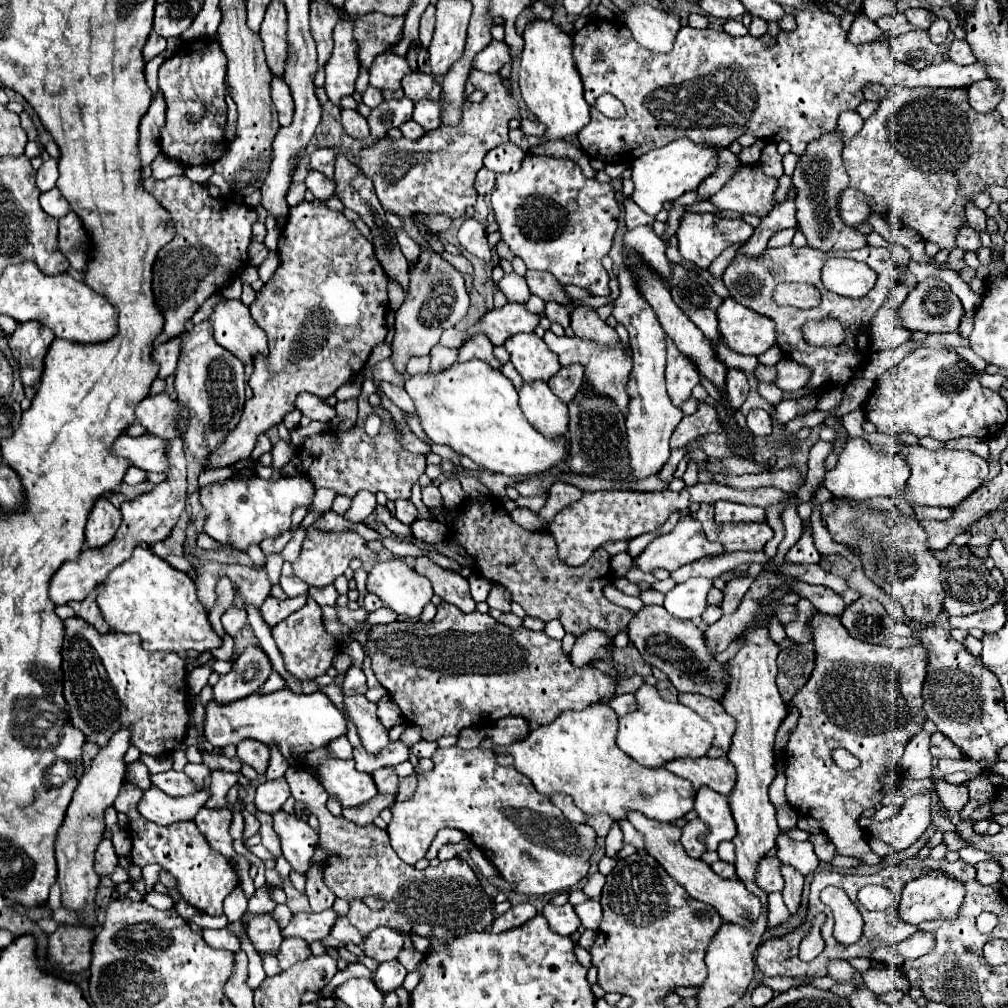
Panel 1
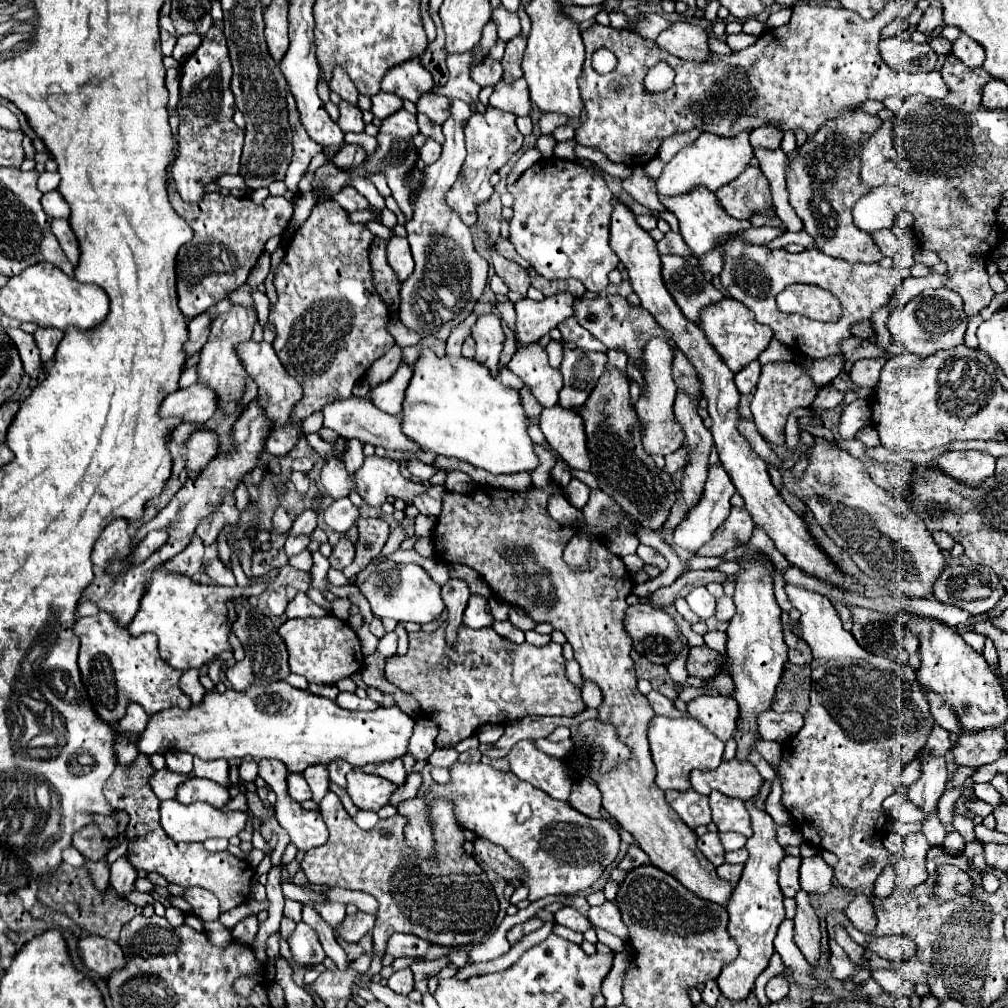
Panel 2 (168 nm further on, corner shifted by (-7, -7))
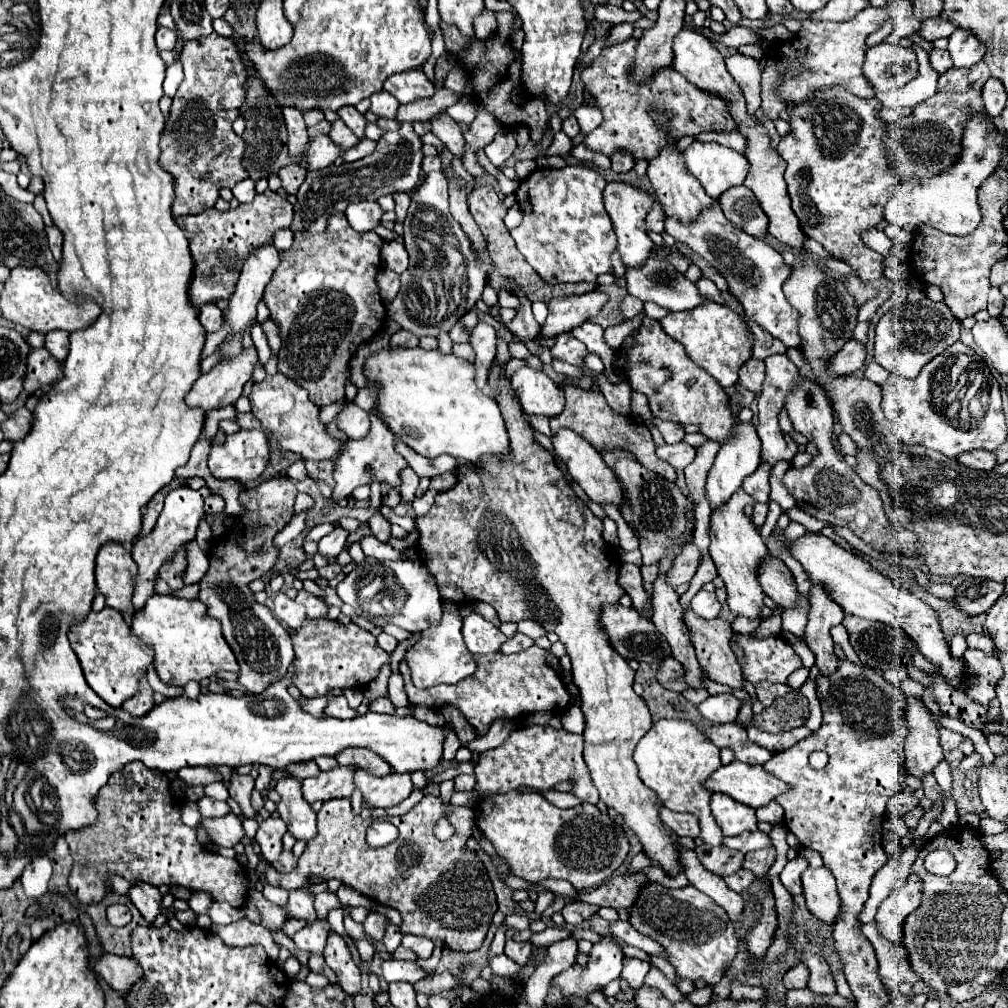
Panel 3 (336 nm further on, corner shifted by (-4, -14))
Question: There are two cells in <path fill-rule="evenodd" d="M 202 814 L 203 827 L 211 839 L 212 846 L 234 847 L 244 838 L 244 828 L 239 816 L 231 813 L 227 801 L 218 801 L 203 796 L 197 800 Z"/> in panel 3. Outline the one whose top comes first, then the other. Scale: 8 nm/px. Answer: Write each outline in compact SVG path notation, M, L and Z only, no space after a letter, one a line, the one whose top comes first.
M203 796L197 803L203 819L226 817L227 814L231 814L227 801L222 802Z
M233 813L226 817L203 819L200 825L207 831L214 847L234 847L244 838L242 821Z

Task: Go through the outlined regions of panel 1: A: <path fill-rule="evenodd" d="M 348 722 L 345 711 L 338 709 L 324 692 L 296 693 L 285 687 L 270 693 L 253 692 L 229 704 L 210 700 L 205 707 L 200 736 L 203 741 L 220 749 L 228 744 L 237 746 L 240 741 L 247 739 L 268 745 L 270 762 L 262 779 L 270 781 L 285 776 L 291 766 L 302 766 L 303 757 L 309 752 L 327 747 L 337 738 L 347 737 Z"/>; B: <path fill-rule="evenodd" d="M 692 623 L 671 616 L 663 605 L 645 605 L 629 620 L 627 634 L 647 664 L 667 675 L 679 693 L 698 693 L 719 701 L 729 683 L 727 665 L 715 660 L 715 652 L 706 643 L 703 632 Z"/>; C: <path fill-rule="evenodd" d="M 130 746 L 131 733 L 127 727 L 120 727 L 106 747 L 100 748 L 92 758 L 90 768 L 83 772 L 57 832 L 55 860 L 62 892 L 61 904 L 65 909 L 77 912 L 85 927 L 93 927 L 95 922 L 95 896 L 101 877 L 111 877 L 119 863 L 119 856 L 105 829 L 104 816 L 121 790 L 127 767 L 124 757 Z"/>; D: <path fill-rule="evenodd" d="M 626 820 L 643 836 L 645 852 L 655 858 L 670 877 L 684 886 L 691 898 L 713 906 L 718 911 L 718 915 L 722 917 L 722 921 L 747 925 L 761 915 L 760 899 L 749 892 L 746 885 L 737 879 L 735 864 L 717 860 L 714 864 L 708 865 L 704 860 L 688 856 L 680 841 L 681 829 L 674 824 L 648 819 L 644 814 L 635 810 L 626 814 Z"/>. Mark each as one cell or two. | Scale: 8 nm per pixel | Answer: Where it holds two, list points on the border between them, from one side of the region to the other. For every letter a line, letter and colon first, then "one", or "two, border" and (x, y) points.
A: two, border (268, 746), (273, 743), (290, 766)
B: one
C: two, border (106, 834), (94, 849), (93, 867), (100, 877)
D: two, border (711, 865), (710, 867), (722, 877), (736, 879)

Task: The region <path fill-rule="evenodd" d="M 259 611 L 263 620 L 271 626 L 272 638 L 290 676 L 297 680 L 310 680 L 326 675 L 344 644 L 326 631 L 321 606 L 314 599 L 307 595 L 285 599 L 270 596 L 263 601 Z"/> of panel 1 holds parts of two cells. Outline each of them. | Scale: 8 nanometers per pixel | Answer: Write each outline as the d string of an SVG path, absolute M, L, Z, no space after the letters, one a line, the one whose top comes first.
M300 595L293 598L286 597L285 599L278 599L270 596L263 601L259 611L262 613L263 620L268 626L274 627L278 622L288 618L290 614L305 607L308 600L307 595Z
M310 597L305 607L271 627L271 635L278 651L282 654L286 670L297 680L310 680L325 676L326 671L333 666L332 661L335 656L339 654L344 645L326 631L321 606Z

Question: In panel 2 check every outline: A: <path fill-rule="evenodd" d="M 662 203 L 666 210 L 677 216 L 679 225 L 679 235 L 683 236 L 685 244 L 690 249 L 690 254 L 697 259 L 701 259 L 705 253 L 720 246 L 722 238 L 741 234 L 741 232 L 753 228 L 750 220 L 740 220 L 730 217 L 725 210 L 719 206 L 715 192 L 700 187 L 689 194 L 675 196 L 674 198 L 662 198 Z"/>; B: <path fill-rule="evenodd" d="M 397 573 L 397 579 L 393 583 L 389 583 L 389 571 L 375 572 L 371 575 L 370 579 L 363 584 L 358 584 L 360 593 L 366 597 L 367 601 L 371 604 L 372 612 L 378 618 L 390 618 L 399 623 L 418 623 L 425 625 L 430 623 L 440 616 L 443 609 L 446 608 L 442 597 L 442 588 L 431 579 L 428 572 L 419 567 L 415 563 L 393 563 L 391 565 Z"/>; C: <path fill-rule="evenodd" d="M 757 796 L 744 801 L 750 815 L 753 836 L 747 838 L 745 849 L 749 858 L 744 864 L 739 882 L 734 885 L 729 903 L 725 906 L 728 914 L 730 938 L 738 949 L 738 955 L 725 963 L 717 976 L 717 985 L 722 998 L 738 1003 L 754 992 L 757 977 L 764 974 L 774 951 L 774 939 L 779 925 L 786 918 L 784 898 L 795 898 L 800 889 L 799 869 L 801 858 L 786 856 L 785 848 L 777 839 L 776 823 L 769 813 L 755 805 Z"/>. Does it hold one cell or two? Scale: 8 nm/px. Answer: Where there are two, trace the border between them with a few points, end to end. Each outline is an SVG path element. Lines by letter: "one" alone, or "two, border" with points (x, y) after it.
A: one
B: one
C: two, border (786, 856), (777, 865), (777, 886), (784, 897)

